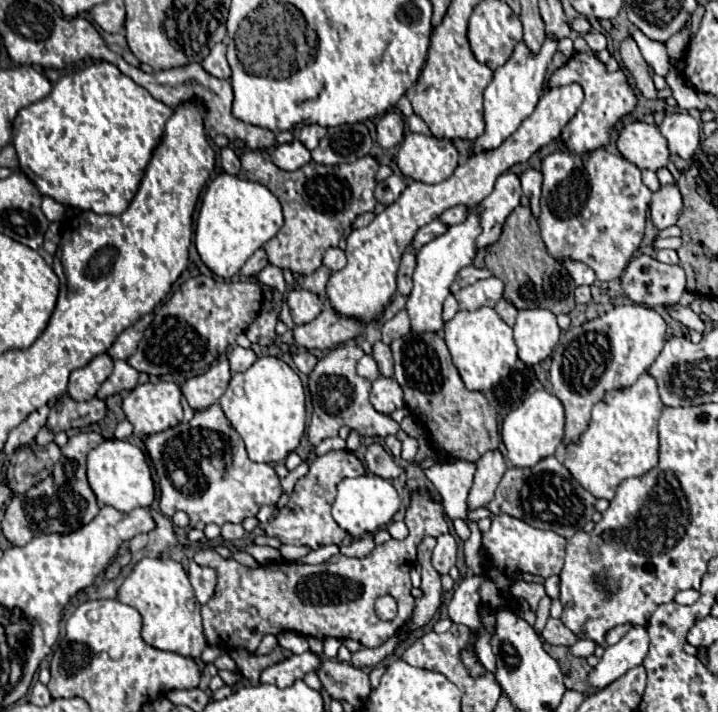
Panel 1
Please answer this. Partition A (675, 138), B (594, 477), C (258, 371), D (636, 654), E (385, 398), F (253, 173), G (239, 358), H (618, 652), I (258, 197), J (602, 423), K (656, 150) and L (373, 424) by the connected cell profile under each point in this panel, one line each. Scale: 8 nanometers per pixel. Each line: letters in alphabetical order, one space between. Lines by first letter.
A
B J
C
D H
E
F
G
I
K
L

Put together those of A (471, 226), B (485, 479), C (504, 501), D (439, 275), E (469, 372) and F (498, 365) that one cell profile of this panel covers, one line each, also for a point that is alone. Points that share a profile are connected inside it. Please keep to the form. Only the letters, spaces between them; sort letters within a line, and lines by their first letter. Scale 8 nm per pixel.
A D
B
C
E F

